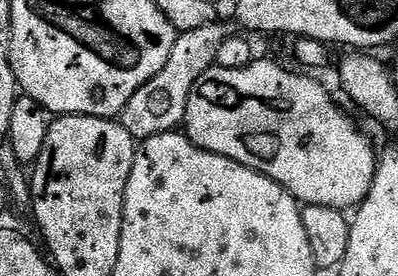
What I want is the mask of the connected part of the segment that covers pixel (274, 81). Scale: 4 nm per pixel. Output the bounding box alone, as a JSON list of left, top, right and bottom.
[184,60,378,212]

